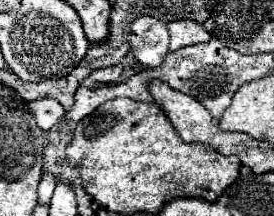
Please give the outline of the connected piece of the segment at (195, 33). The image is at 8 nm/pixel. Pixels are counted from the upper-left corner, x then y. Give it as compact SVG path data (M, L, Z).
M192 19L172 21L168 23L168 31L170 31L170 51L178 51L182 47L204 43L210 39L210 33L204 29L204 25L194 23Z

